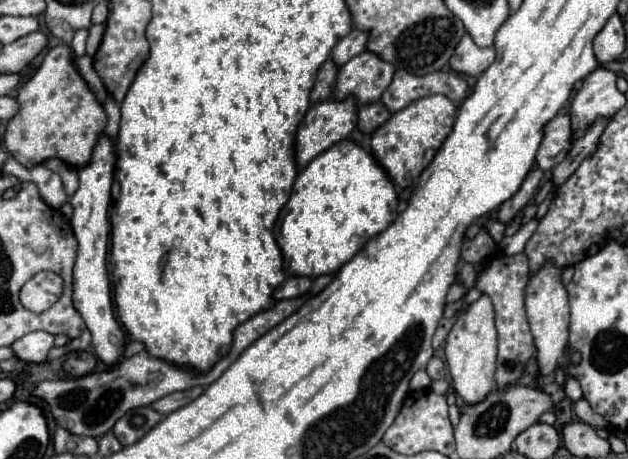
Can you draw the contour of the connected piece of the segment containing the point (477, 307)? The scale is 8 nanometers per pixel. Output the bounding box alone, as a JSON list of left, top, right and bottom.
[446,295,497,403]

